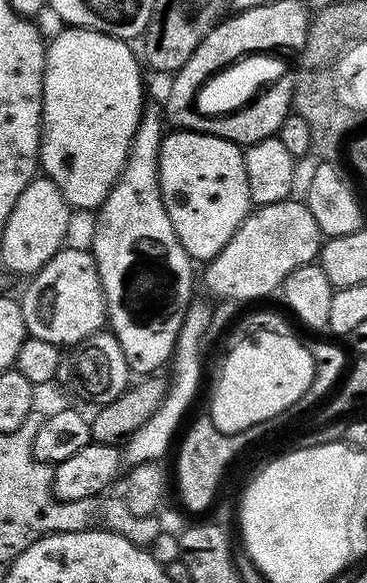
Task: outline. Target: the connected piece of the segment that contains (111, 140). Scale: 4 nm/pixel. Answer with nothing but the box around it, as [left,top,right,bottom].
[40,28,146,211]

